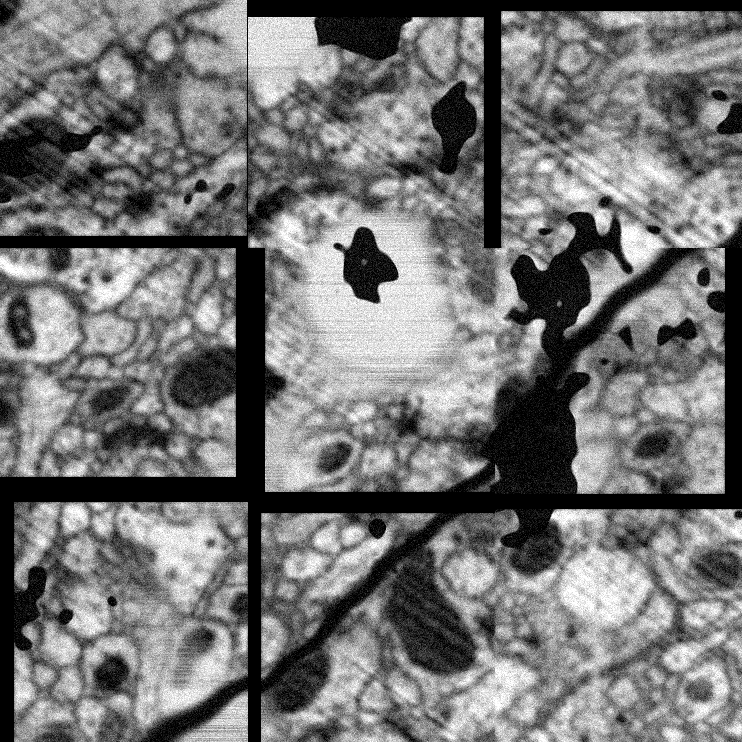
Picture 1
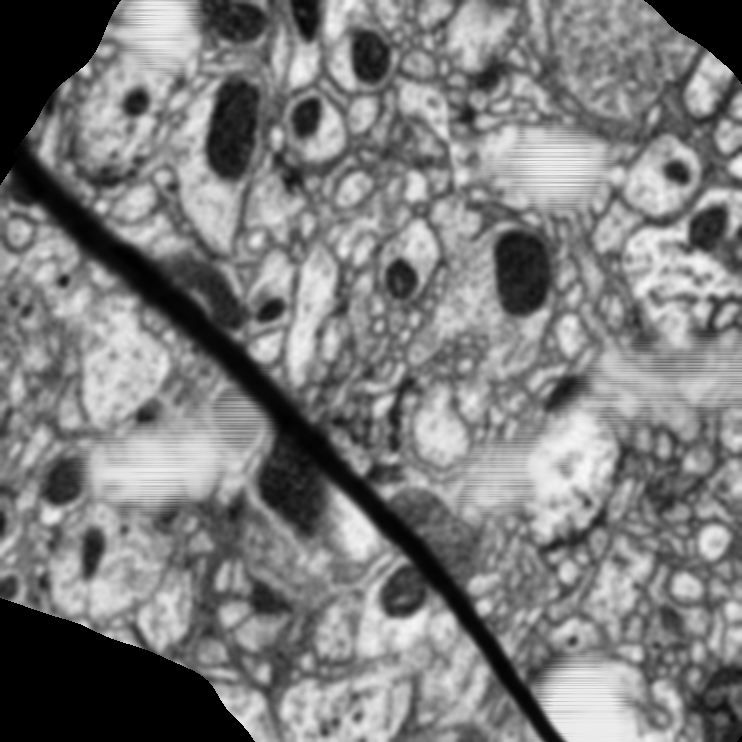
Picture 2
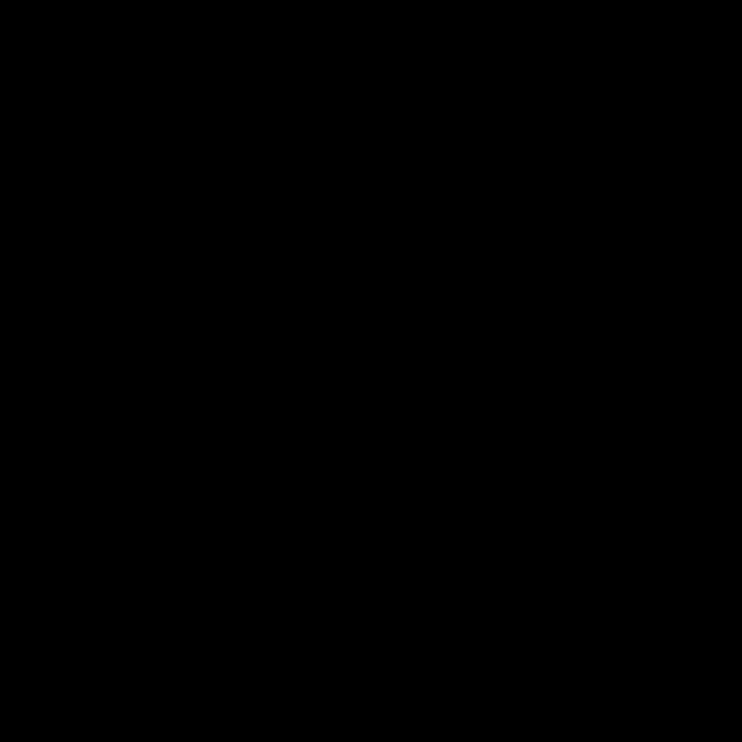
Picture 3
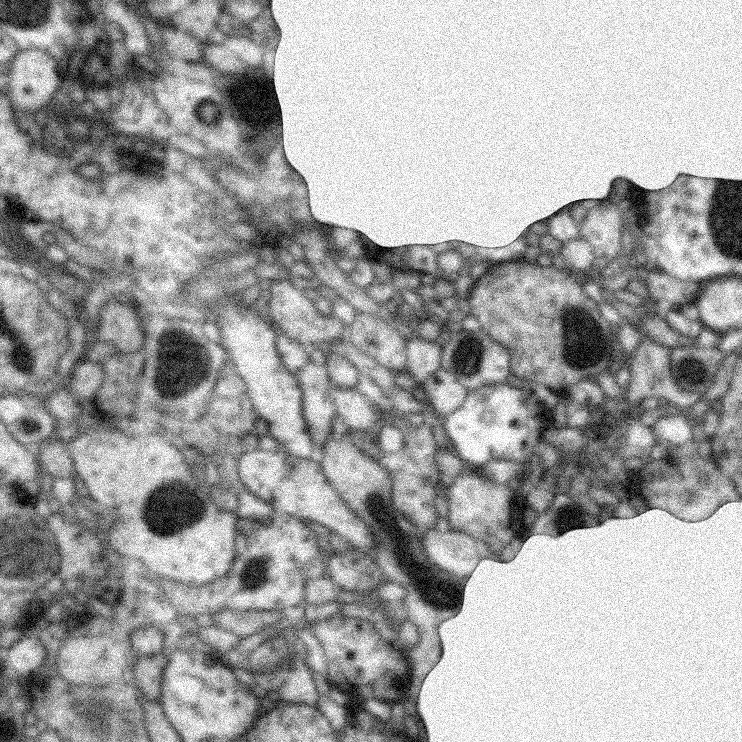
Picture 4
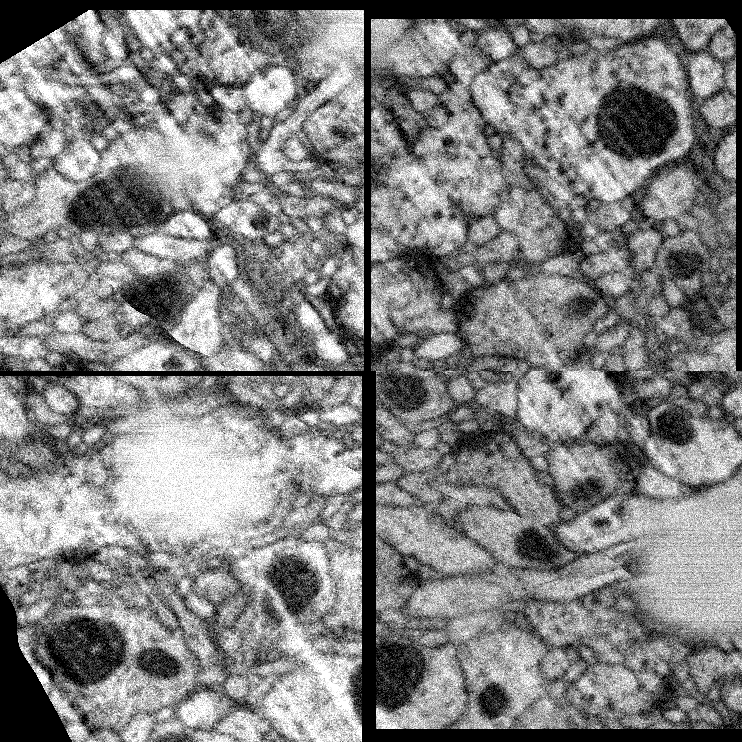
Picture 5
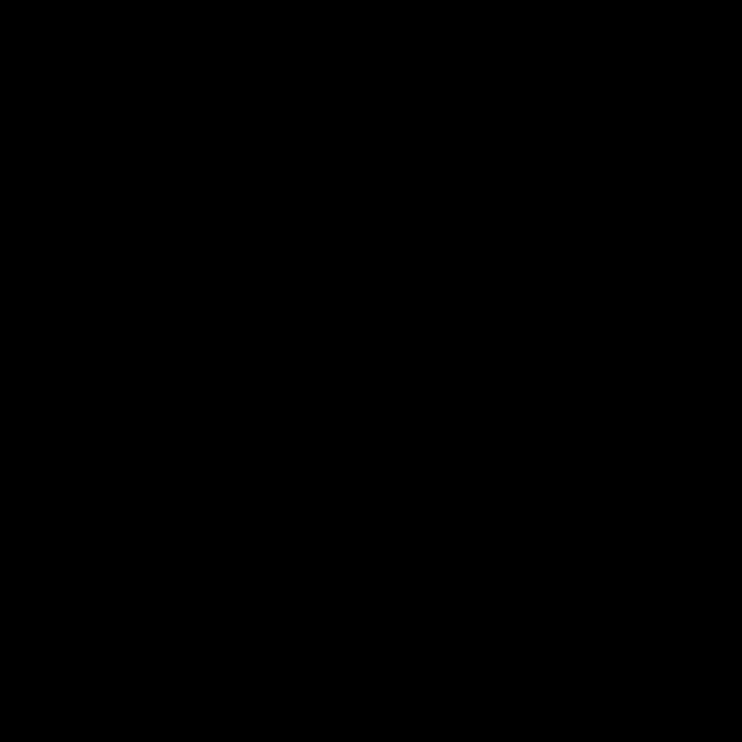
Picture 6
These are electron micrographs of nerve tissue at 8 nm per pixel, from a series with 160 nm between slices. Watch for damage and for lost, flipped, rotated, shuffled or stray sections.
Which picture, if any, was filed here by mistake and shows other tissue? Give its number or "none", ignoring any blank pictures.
none

